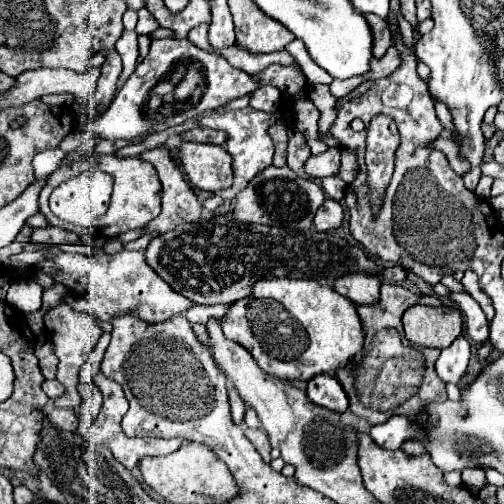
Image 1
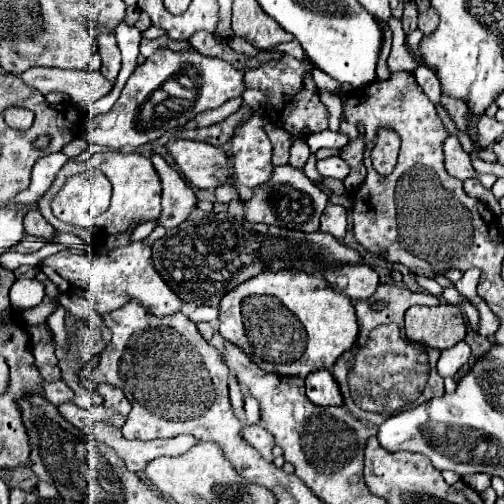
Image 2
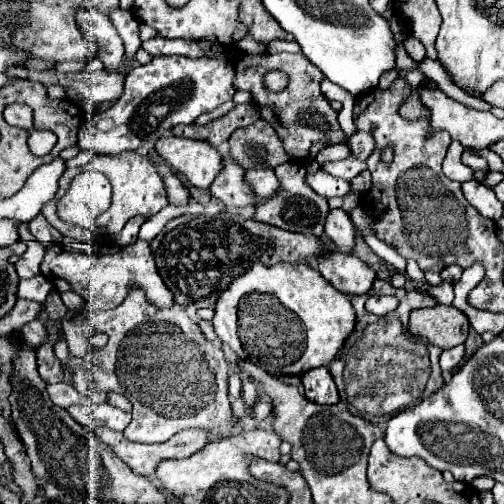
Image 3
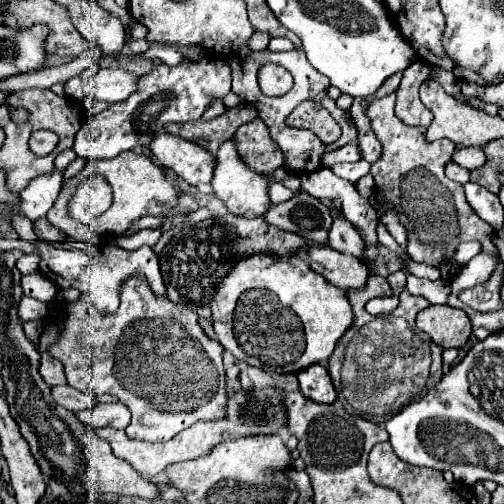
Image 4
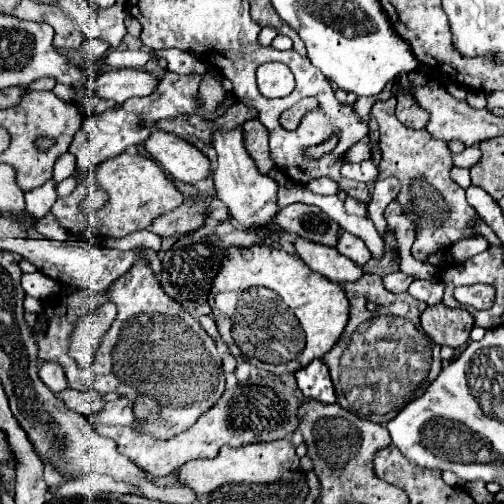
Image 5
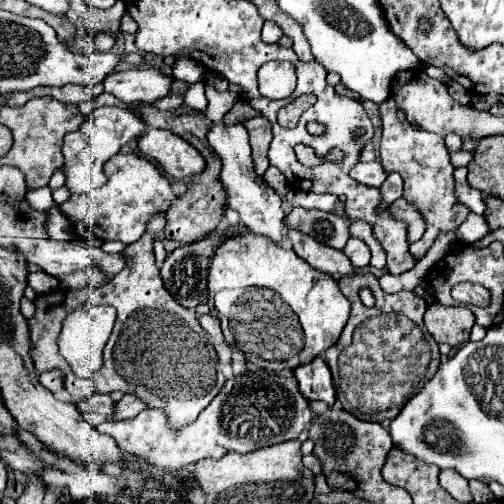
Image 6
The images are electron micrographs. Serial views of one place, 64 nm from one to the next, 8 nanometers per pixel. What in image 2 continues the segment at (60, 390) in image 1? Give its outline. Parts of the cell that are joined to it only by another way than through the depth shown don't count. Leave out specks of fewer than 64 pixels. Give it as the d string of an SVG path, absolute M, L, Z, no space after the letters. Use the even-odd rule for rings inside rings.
M62 380L44 384L44 394L46 394L46 398L48 398L52 404L56 404L56 406L60 406L60 404L64 404L64 402L70 402L70 400L74 398L74 392L72 392L72 390L66 386L66 382L62 382Z

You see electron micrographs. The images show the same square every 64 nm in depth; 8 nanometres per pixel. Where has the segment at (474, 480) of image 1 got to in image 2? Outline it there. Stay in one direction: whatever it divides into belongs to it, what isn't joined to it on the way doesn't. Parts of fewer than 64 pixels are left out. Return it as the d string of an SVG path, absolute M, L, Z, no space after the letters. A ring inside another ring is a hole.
M472 474L472 476L466 476L464 482L466 482L470 488L474 488L476 492L484 492L484 490L490 486L492 476L488 476L488 474Z

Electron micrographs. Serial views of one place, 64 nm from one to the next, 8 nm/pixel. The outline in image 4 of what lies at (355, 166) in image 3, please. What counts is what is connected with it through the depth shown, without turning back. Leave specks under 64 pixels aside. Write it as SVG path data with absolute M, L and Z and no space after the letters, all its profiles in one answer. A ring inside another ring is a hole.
M360 160L360 162L354 162L354 164L334 164L332 166L332 172L344 180L350 180L350 182L358 182L362 176L366 176L370 172L370 162L366 160Z

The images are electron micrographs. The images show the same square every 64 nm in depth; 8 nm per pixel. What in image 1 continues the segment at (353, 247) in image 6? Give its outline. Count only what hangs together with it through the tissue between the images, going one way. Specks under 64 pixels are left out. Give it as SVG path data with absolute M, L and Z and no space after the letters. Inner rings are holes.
M326 200L320 208L320 212L316 212L316 220L314 220L314 226L316 230L320 232L326 232L326 230L336 230L342 226L342 220L344 220L344 210L342 206L336 202L336 200Z

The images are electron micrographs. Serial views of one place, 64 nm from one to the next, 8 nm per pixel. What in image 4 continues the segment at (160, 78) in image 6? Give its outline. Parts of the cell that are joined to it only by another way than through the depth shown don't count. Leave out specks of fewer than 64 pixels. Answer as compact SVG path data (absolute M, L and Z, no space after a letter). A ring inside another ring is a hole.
M122 68L100 70L96 76L92 76L90 82L90 96L94 100L104 100L112 104L126 100L136 90L138 90L138 76Z

